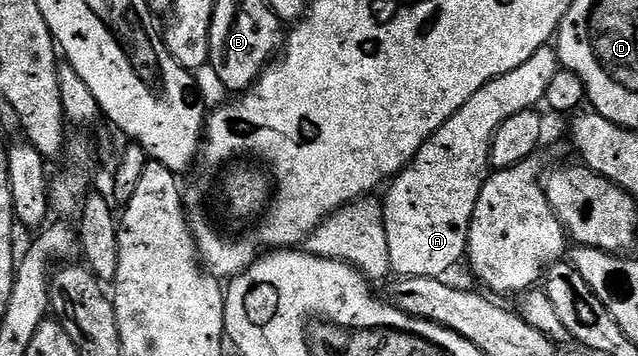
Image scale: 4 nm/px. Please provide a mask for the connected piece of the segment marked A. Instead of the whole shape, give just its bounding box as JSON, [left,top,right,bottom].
[382,44,561,278]

